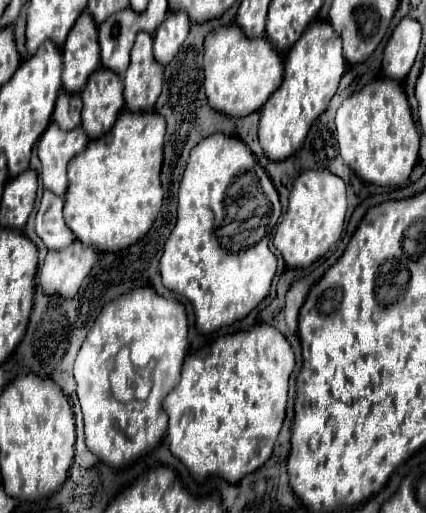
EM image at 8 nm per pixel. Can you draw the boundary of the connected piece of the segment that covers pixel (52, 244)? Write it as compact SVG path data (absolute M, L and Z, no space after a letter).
M44 190L36 212L36 234L48 250L64 250L76 238L62 218L64 198L50 190Z

